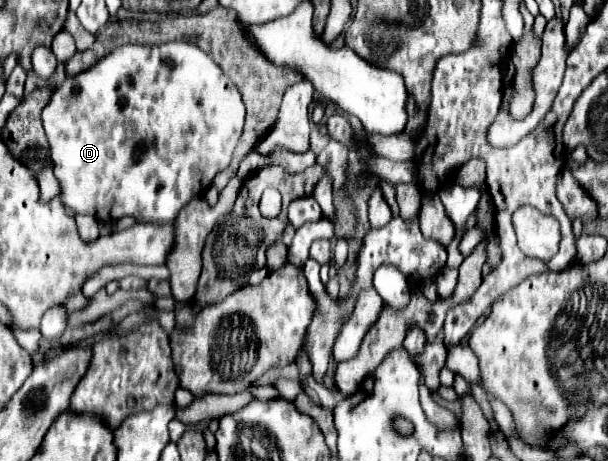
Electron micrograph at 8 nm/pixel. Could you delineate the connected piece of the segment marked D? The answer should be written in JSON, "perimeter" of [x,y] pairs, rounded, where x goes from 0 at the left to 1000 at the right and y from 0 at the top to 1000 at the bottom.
{"perimeter":[[[285,89],[285,93],[268,93],[268,98],[202,98],[192,102],[186,115],[169,124],[160,141],[150,150],[110,167],[104,184],[87,202],[84,219],[71,236],[71,275],[84,315],[84,341],[90,349],[87,375],[100,397],[100,436],[113,453],[120,453],[130,466],[150,466],[160,479],[192,479],[199,471],[219,471],[225,479],[242,479],[242,484],[275,484],[288,479],[291,462],[324,423],[337,419],[340,406],[347,401],[350,384],[373,367],[383,323],[396,297],[400,284],[400,258],[403,258],[403,228],[396,215],[396,202],[383,184],[383,176],[363,154],[363,145],[340,119],[334,115],[324,98],[304,93],[304,89]]]}

